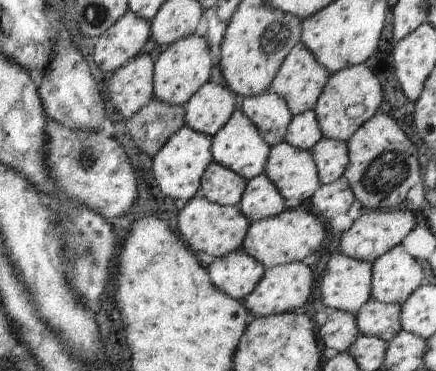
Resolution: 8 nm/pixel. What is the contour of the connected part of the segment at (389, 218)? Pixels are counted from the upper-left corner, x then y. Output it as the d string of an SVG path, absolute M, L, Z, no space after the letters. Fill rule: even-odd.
M364 210L363 215L343 233L339 251L347 257L372 264L390 249L401 245L416 226L416 215L410 211Z

